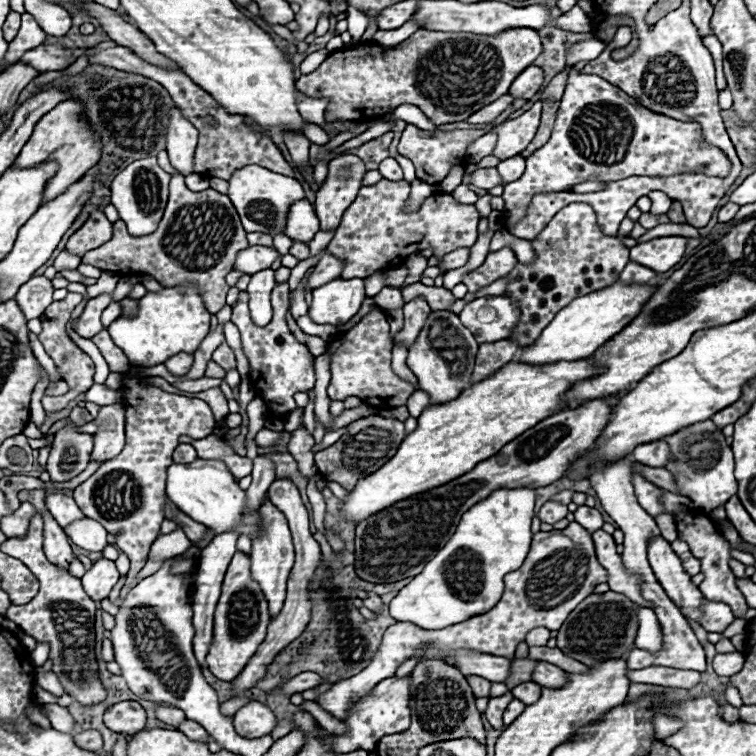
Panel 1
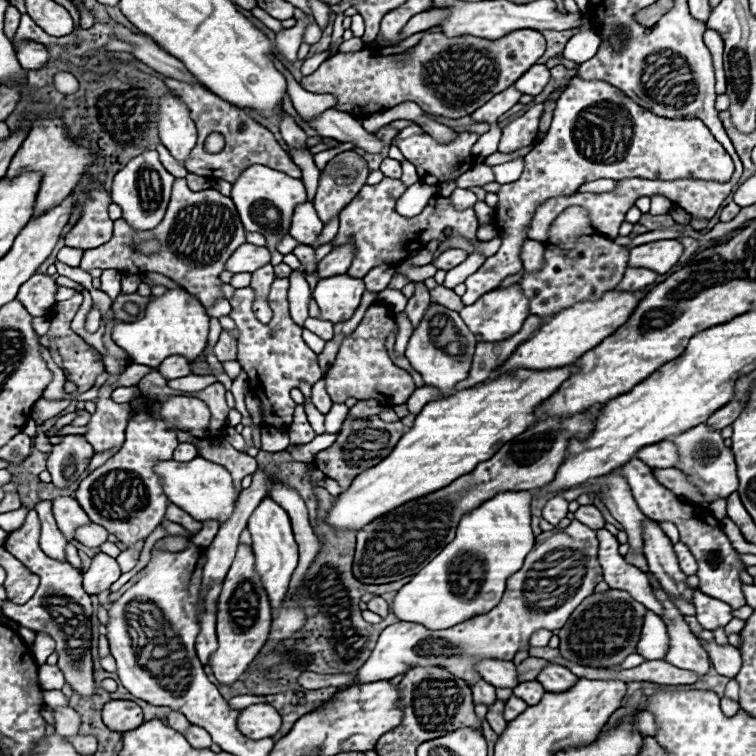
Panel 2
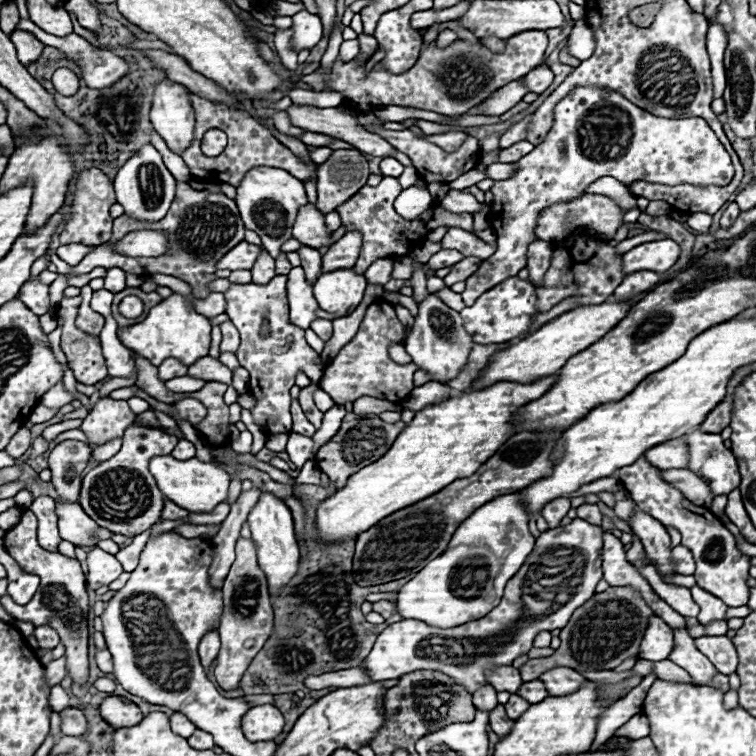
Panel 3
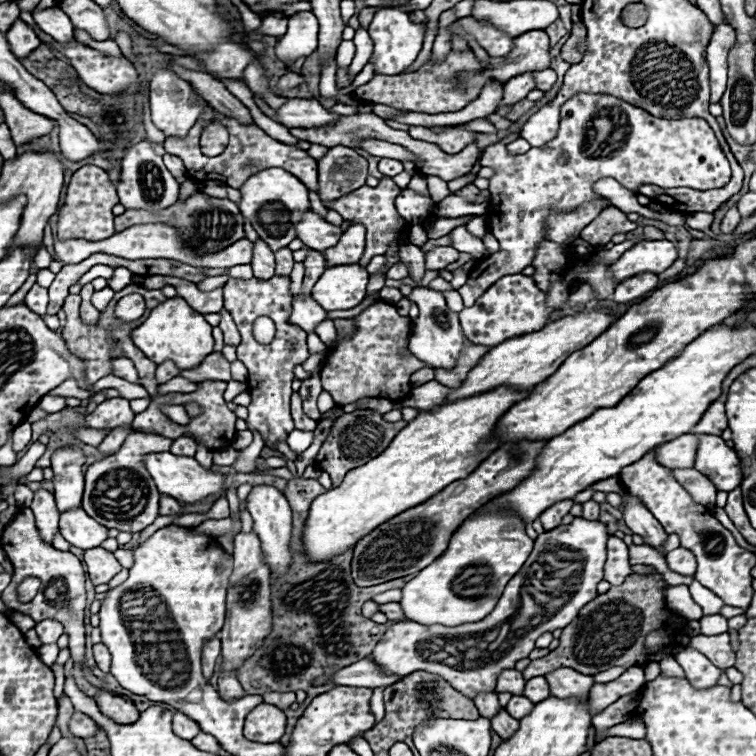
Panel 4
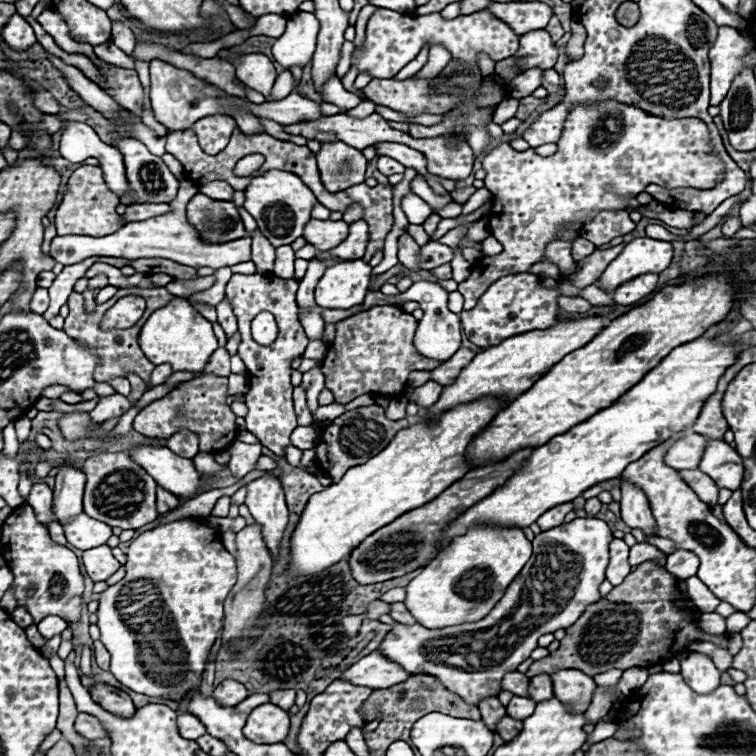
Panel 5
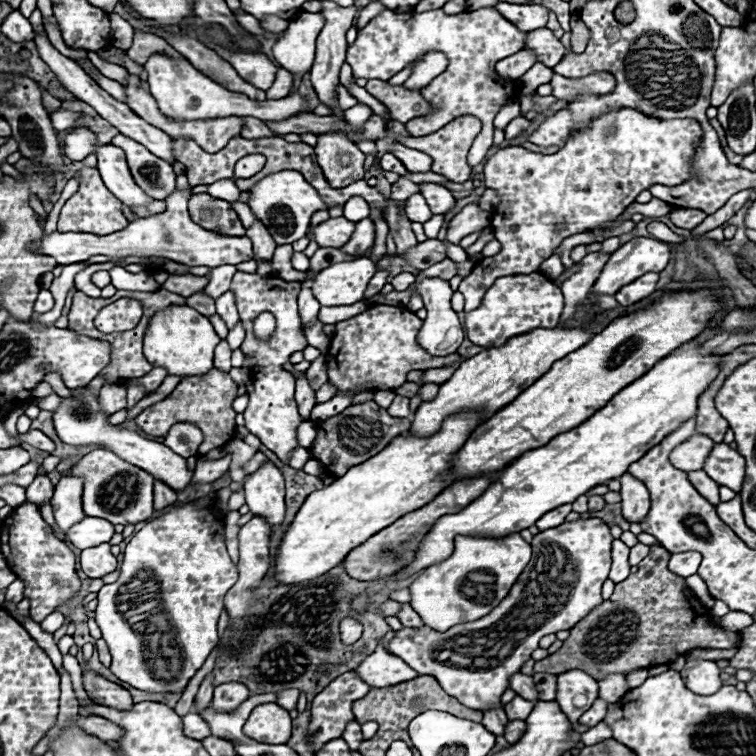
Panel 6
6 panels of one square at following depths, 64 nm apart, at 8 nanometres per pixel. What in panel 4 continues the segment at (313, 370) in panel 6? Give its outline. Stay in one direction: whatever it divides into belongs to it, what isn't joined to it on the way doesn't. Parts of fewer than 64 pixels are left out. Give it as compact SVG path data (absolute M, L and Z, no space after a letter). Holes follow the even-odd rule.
M314 374L314 376L308 376L302 380L302 386L300 386L300 396L302 396L302 404L304 404L304 412L314 418L314 420L320 420L320 412L318 412L318 406L316 406L316 400L322 392L322 382L320 378Z

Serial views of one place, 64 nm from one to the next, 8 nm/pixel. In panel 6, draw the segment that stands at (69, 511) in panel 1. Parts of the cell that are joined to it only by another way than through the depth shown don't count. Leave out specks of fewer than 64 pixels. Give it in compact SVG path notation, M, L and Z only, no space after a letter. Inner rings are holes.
M86 516L82 522L74 524L74 528L70 528L66 540L82 550L82 548L90 548L94 544L110 542L112 534L114 534L114 524L110 524L104 518Z

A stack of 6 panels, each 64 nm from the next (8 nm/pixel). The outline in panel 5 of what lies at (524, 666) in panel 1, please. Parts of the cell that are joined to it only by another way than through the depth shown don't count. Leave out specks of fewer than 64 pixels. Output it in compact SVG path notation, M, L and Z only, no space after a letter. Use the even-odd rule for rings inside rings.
M648 560L638 564L626 580L614 588L606 598L598 604L586 608L586 612L574 622L574 626L566 628L566 636L562 638L562 648L548 654L542 660L536 660L526 676L536 674L554 674L558 670L582 670L588 676L602 674L606 670L628 670L634 666L648 668L654 664L662 664L670 658L676 658L684 652L692 642L712 642L716 646L728 646L730 634L708 634L698 626L698 618L694 612L680 606L676 598L678 578L674 578L664 566Z

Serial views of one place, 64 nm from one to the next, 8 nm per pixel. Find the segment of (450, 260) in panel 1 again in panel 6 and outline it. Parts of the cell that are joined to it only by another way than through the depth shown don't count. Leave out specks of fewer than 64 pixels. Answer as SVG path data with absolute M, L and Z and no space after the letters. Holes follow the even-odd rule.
M424 240L424 242L418 242L416 246L412 246L410 250L406 250L402 256L398 252L392 256L402 258L408 266L414 266L416 270L422 270L422 268L432 266L438 260L444 260L446 250L440 240Z

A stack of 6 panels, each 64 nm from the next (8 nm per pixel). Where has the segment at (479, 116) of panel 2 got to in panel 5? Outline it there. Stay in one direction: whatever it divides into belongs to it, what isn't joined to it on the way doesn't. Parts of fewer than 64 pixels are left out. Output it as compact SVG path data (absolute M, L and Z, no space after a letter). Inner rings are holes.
M530 68L522 72L522 76L516 76L508 82L508 96L510 98L526 98L530 96L540 84L542 84L544 70L542 68Z

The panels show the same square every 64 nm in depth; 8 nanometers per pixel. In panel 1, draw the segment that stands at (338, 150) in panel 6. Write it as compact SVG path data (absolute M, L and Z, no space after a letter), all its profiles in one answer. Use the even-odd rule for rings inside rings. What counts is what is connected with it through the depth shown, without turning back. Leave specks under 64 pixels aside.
M340 154L330 160L328 176L316 192L314 202L322 230L332 230L340 224L342 212L354 202L358 190L362 188L364 174L364 162L354 154Z

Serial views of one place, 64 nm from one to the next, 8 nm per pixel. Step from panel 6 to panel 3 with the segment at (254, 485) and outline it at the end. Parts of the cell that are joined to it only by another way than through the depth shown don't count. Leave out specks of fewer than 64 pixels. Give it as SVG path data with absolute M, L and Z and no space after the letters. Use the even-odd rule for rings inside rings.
M260 492L256 506L248 514L248 522L250 522L252 538L258 546L258 564L266 572L270 594L276 596L276 592L282 588L282 584L286 584L286 580L290 580L290 576L294 576L294 572L298 568L298 558L300 558L296 536L294 536L292 512L284 504L282 498L274 496L272 492Z

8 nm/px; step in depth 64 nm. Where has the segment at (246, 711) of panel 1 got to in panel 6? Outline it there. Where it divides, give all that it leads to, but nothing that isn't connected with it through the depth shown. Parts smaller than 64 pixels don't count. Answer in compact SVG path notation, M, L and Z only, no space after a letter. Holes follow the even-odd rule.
M274 702L256 706L244 724L244 734L264 744L286 744L290 732L292 720L288 716L288 710Z

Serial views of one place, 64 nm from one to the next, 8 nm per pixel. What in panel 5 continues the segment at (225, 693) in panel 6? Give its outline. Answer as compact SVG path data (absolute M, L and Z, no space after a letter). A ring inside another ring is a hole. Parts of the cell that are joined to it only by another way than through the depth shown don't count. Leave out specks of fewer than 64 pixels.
M224 680L220 686L214 688L214 698L220 706L234 706L246 696L248 696L248 690L244 688L244 684L238 684L234 680Z

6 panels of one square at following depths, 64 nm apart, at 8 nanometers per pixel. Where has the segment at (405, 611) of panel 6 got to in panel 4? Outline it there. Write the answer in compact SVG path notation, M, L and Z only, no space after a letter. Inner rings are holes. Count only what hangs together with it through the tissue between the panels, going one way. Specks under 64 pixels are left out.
M388 602L388 604L380 604L380 610L390 618L390 620L394 620L394 622L404 622L404 620L408 620L406 616L404 616L404 612L402 612L402 606L400 606L400 602Z

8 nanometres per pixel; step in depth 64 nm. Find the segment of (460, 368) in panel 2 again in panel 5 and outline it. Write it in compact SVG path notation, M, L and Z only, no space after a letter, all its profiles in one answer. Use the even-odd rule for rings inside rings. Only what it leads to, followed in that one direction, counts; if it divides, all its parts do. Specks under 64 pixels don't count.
M426 280L414 282L406 292L402 292L398 296L386 296L382 292L368 292L362 306L364 308L372 308L376 304L394 304L394 306L398 306L398 304L404 304L404 302L410 302L410 300L420 302L420 308L424 310L424 318L418 322L418 330L416 330L416 336L414 336L414 346L418 346L418 352L422 356L442 360L442 362L450 360L450 356L460 348L462 328L460 328L458 314L448 310L448 290L444 290L438 282L426 282Z

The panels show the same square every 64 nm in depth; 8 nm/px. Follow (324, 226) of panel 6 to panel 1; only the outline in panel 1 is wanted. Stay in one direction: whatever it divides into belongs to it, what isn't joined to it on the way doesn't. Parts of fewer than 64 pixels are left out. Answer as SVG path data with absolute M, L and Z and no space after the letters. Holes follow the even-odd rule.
M300 200L298 204L294 204L294 208L290 208L290 216L284 232L286 236L298 242L310 242L318 230L320 230L320 222L308 200Z

